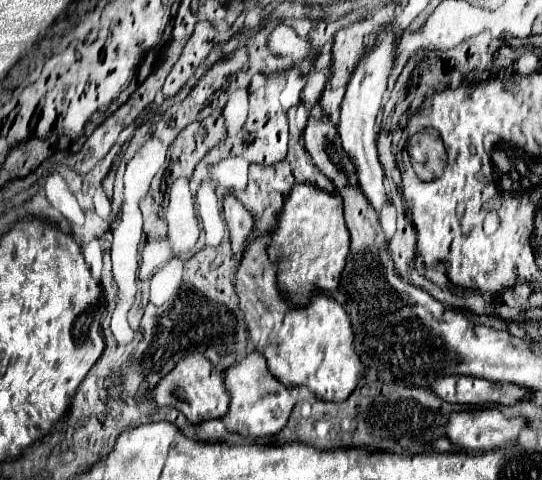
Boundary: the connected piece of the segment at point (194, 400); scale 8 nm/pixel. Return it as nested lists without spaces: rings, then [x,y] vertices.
[[[202,353],[188,355],[176,363],[176,367],[164,375],[150,391],[150,401],[156,407],[174,407],[186,415],[190,423],[202,423],[214,417],[222,417],[228,411],[228,391],[224,389],[222,375],[210,365]]]

